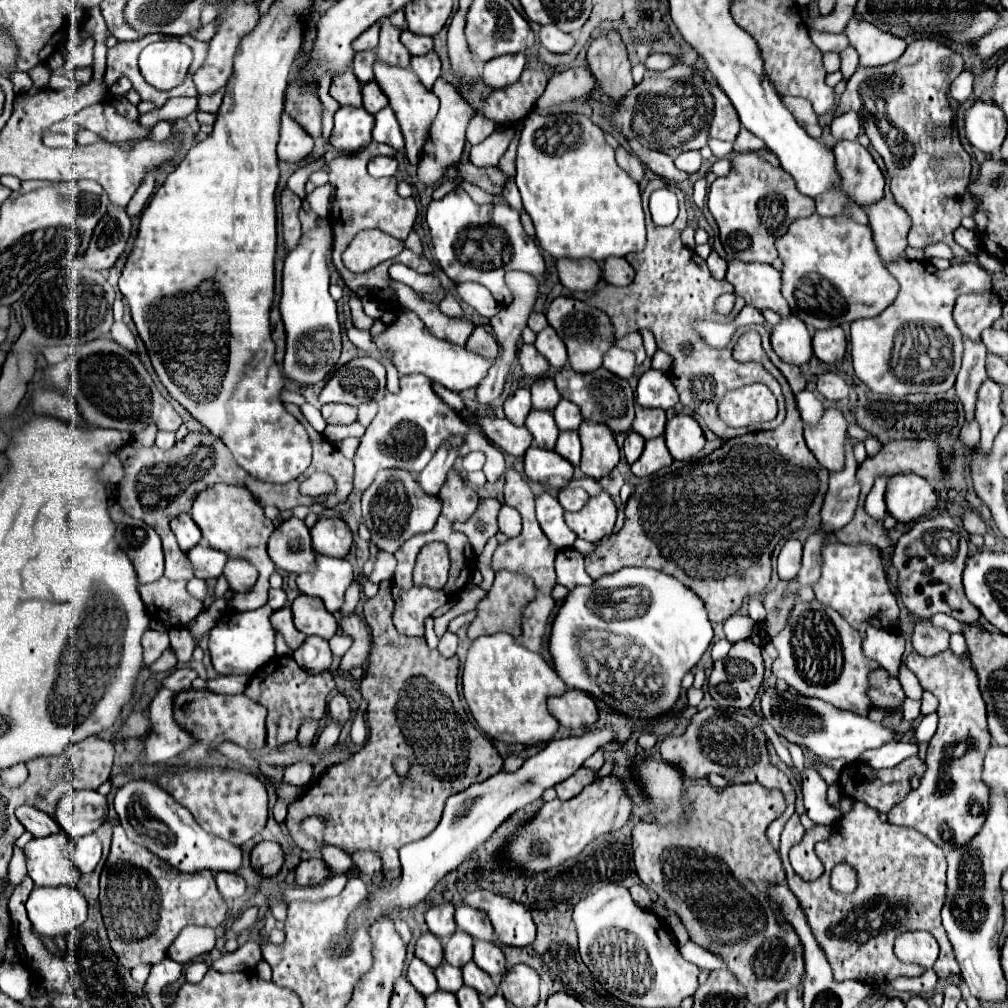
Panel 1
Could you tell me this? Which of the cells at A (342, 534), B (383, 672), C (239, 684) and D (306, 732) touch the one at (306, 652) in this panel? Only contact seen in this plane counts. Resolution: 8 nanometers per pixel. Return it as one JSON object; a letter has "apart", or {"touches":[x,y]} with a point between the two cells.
{"A":"apart","B":"apart","C":"apart","D":"apart"}

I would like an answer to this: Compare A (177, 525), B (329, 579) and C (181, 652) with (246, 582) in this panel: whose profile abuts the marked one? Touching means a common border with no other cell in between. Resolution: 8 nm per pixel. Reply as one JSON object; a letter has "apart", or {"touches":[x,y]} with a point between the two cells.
{"A":"apart","B":"apart","C":"apart"}

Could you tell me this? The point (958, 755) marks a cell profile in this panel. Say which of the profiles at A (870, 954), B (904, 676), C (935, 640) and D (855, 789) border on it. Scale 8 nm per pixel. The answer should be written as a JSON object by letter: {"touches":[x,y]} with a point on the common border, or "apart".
{"A":{"touches":[918,831]},"B":{"touches":[914,674]},"C":{"touches":[929,657]},"D":{"touches":[898,802]}}

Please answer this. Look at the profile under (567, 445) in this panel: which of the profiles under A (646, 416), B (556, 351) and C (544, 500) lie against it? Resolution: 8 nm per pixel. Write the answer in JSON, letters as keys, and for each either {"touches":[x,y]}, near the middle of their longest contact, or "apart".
{"A":"apart","B":"apart","C":"apart"}

